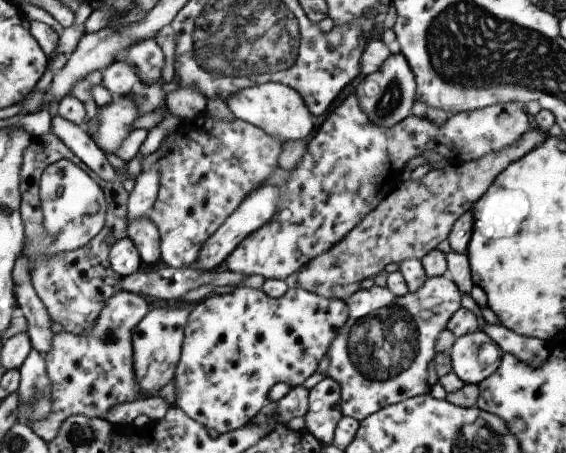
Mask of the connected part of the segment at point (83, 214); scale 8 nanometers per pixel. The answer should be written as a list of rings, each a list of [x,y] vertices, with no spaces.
[[[65,157],[62,161],[47,167],[40,182],[40,193],[43,213],[45,213],[45,221],[43,221],[45,229],[38,238],[37,245],[25,242],[28,245],[25,255],[29,260],[33,261],[39,255],[49,257],[57,253],[75,251],[90,243],[103,228],[105,215],[103,193],[89,173],[79,165],[75,165],[73,160]]]

